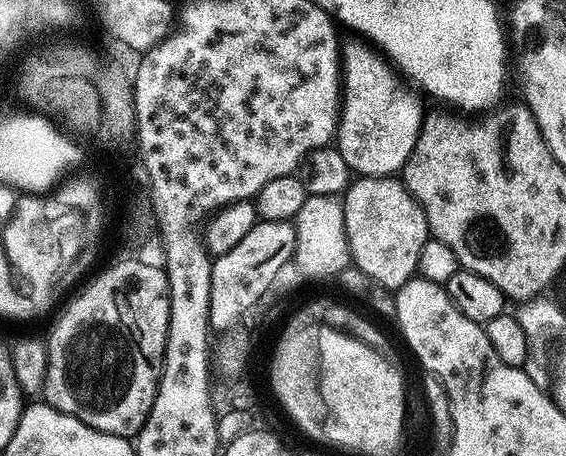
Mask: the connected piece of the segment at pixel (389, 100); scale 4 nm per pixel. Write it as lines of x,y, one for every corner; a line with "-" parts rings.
364,47
358,50
357,56
348,55
345,60
343,109
335,147
358,177
393,176
404,169
407,158
415,150
423,111
420,102
408,92
410,89
404,83
397,84
398,73
372,47

